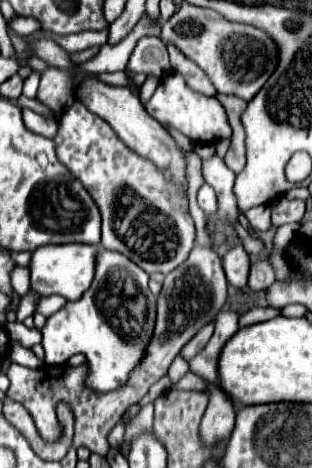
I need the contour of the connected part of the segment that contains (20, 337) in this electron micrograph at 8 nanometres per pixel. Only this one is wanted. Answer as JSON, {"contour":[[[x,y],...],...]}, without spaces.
{"contour":[[[6,323],[6,331],[8,331],[12,341],[20,343],[26,349],[32,349],[34,345],[40,345],[40,341],[42,341],[42,335],[40,335],[38,329],[28,329],[22,323]]]}

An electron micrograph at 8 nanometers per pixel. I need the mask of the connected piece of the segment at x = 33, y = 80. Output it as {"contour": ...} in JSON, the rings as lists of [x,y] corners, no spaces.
{"contour":[[[31,73],[24,81],[24,95],[26,97],[30,97],[30,99],[34,99],[36,97],[36,89],[38,89],[38,79],[40,79],[40,73]]]}

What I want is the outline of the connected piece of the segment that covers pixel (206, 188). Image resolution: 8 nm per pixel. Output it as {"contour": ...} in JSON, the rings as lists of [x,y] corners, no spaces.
{"contour":[[[202,185],[198,189],[198,205],[208,217],[218,211],[218,199],[216,199],[216,193],[214,193],[214,189],[210,185]]]}

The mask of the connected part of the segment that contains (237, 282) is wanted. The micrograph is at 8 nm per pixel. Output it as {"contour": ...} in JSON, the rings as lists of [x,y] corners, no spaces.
{"contour":[[[234,245],[232,249],[228,249],[224,253],[222,267],[224,267],[224,273],[228,277],[228,283],[232,283],[234,287],[240,287],[240,289],[246,287],[250,259],[248,259],[248,253],[244,251],[242,245]]]}

